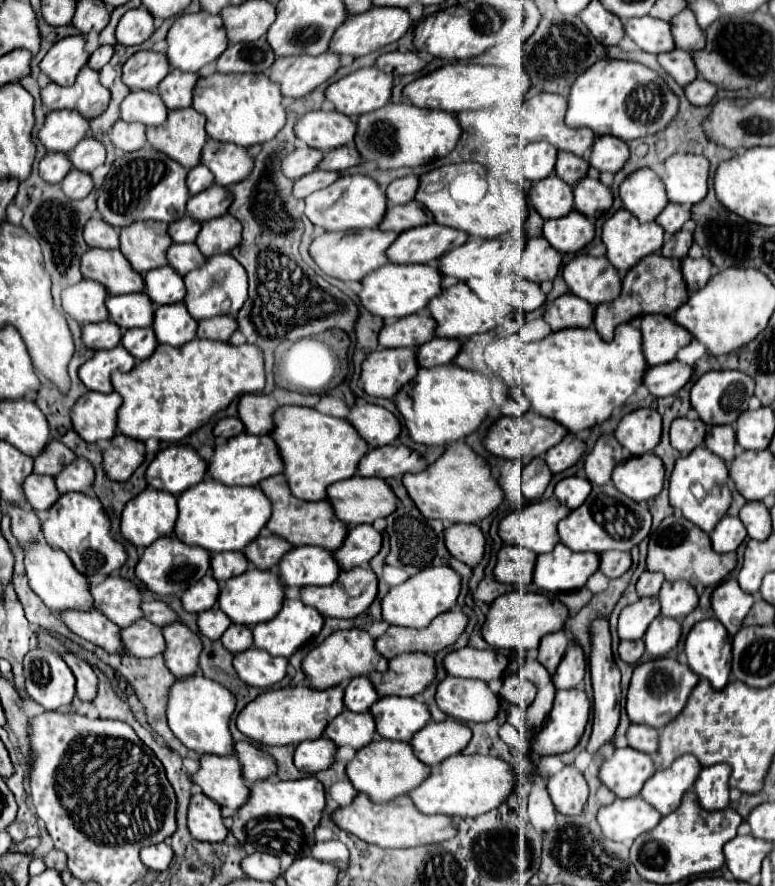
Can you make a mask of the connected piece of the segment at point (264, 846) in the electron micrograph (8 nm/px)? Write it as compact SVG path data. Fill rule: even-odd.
M313 776L293 782L273 778L257 780L249 788L249 800L233 816L231 834L239 840L241 846L275 856L289 854L291 858L303 858L313 846L313 830L321 820L323 808L325 808L325 790L323 784Z

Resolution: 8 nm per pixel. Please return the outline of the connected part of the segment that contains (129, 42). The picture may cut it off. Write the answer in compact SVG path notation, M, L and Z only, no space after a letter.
M141 6L135 10L129 10L123 14L123 18L117 24L117 42L123 46L135 46L145 42L155 30L153 16Z

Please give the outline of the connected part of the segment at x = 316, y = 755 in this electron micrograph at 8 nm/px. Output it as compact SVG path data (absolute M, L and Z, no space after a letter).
M327 738L303 742L295 748L295 766L301 772L307 774L317 774L333 764L333 754L335 754L335 744Z

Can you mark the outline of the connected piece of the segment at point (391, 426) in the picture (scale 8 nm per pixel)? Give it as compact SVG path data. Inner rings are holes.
M353 404L345 420L351 422L371 448L391 444L401 430L397 418L389 410L375 404Z

